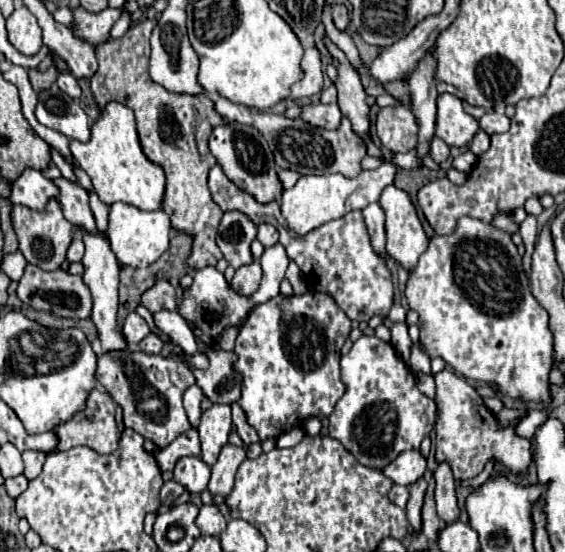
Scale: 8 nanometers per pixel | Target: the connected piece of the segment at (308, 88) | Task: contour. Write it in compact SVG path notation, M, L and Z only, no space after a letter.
M315 45L305 49L301 69L303 69L303 79L291 87L291 99L313 97L323 87L323 63L321 63L321 53Z

